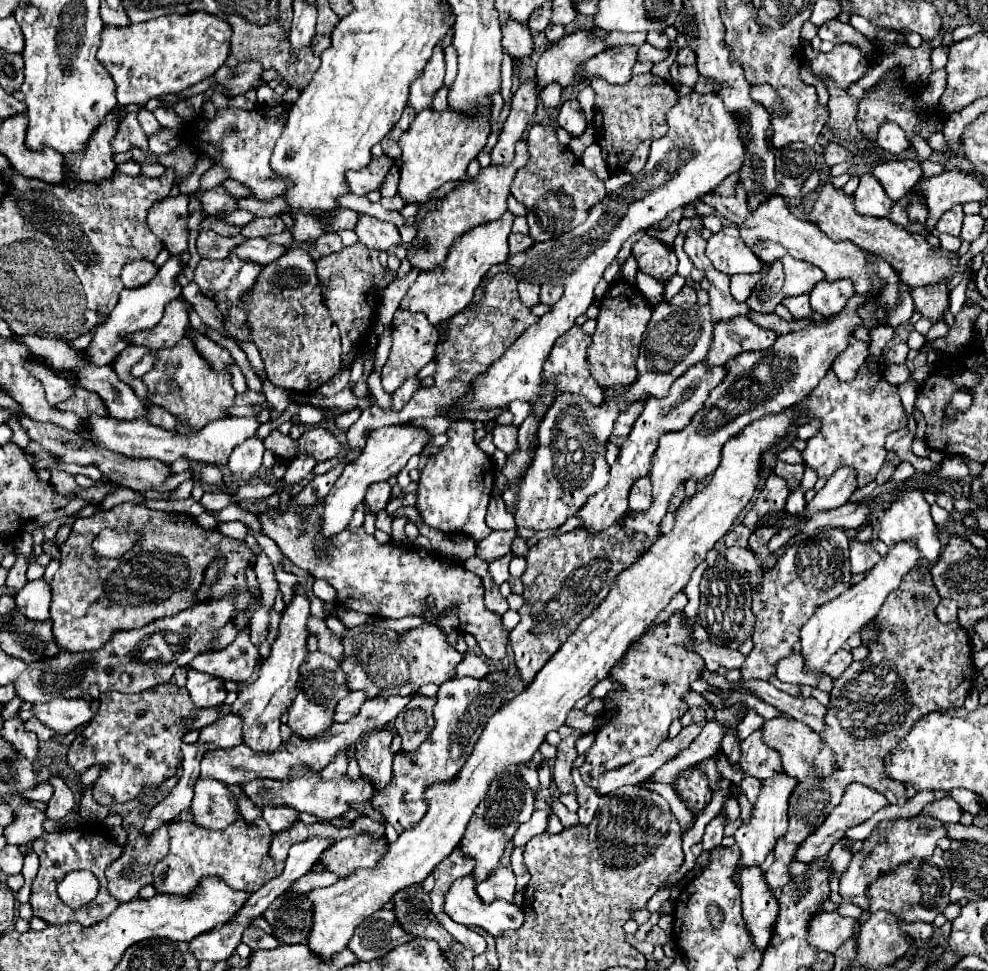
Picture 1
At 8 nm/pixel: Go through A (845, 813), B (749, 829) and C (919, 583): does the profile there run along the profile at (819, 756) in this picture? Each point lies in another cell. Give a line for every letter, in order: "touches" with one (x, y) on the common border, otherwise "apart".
A: apart
B: touches (789, 774)
C: touches (834, 760)

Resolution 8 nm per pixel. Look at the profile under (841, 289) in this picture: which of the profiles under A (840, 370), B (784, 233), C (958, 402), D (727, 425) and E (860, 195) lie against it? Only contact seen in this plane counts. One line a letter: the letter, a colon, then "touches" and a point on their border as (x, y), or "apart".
A: apart
B: touches (840, 279)
C: apart
D: touches (842, 309)
E: apart

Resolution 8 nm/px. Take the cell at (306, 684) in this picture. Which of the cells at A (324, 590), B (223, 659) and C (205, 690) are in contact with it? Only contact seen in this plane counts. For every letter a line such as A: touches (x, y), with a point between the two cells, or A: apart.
A: apart
B: apart
C: apart

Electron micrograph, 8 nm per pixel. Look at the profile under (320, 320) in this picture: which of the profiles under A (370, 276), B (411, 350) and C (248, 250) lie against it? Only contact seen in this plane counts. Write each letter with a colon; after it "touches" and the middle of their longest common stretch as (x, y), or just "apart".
A: touches (328, 309)
B: apart
C: touches (276, 259)

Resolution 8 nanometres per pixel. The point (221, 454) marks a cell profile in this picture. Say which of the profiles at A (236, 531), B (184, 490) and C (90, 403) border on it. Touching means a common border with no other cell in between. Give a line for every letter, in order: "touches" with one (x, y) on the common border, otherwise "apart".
A: apart
B: apart
C: touches (97, 415)

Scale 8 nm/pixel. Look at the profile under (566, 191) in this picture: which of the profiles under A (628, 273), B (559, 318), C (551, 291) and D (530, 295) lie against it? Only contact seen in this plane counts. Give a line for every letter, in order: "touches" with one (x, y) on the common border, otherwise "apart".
A: apart
B: touches (589, 212)
C: apart
D: apart

